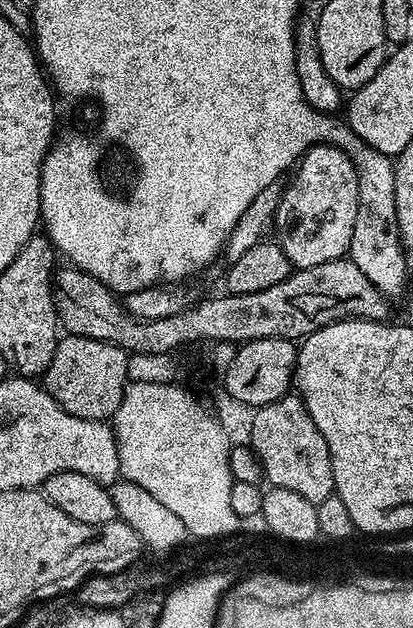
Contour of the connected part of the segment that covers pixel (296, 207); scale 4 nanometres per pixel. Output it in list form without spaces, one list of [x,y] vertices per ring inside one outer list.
[[[313,143],[300,157],[297,170],[296,165],[292,170],[293,178],[284,186],[275,218],[276,244],[281,246],[294,270],[316,267],[348,254],[359,200],[356,169],[343,151]]]

